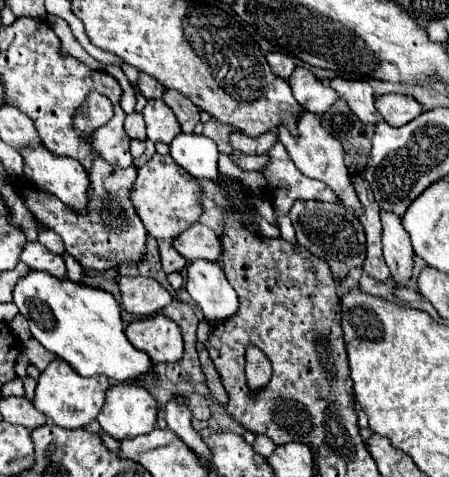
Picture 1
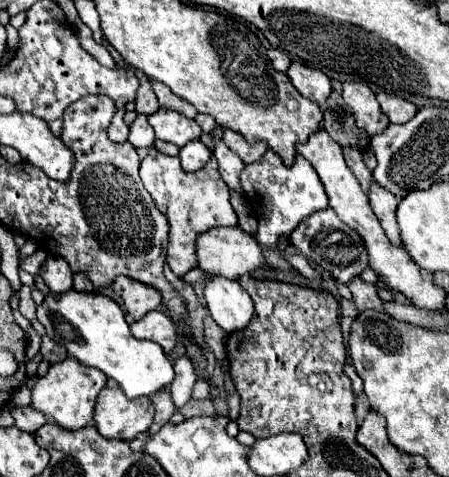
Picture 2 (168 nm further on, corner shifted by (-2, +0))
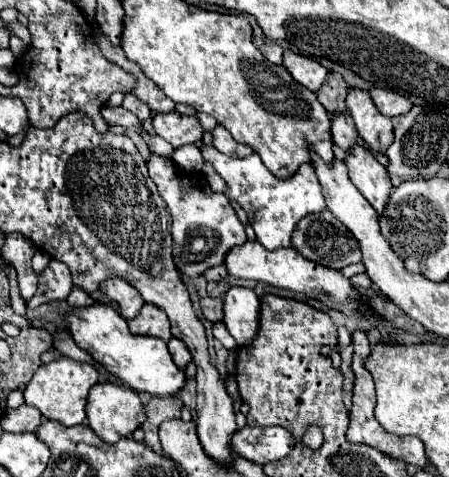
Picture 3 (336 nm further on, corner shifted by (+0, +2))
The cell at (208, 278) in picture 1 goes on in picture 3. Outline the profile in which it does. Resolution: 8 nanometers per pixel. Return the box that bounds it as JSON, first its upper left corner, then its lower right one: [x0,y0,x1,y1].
[223,285,259,345]

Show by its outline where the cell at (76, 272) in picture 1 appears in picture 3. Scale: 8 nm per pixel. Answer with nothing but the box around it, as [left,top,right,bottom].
[67,287,95,307]

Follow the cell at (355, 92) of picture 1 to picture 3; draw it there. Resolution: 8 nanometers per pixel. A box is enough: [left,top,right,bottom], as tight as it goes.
[347,89,393,153]

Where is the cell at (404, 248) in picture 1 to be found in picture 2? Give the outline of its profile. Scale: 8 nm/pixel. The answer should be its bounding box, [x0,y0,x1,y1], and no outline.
[369,181,401,245]

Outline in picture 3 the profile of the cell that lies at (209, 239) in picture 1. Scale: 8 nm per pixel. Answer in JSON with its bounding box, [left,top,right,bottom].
[225,241,367,315]

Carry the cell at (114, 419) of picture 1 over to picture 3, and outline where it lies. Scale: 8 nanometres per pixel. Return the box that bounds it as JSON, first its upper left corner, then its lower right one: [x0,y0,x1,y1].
[87,383,147,443]

